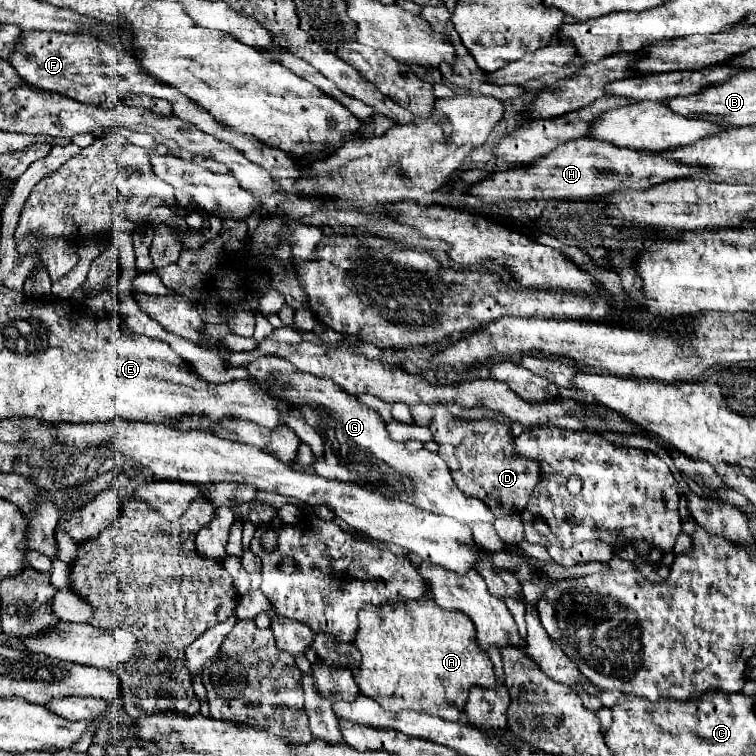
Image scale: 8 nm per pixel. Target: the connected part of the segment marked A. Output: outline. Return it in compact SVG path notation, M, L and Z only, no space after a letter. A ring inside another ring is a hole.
M399 598L395 603L381 606L367 604L359 614L359 630L355 646L361 652L361 666L355 672L355 682L359 686L389 688L391 686L391 710L419 710L439 716L443 720L459 720L471 686L495 688L495 672L489 656L479 652L475 640L475 626L461 612L447 612L439 608L433 600Z

